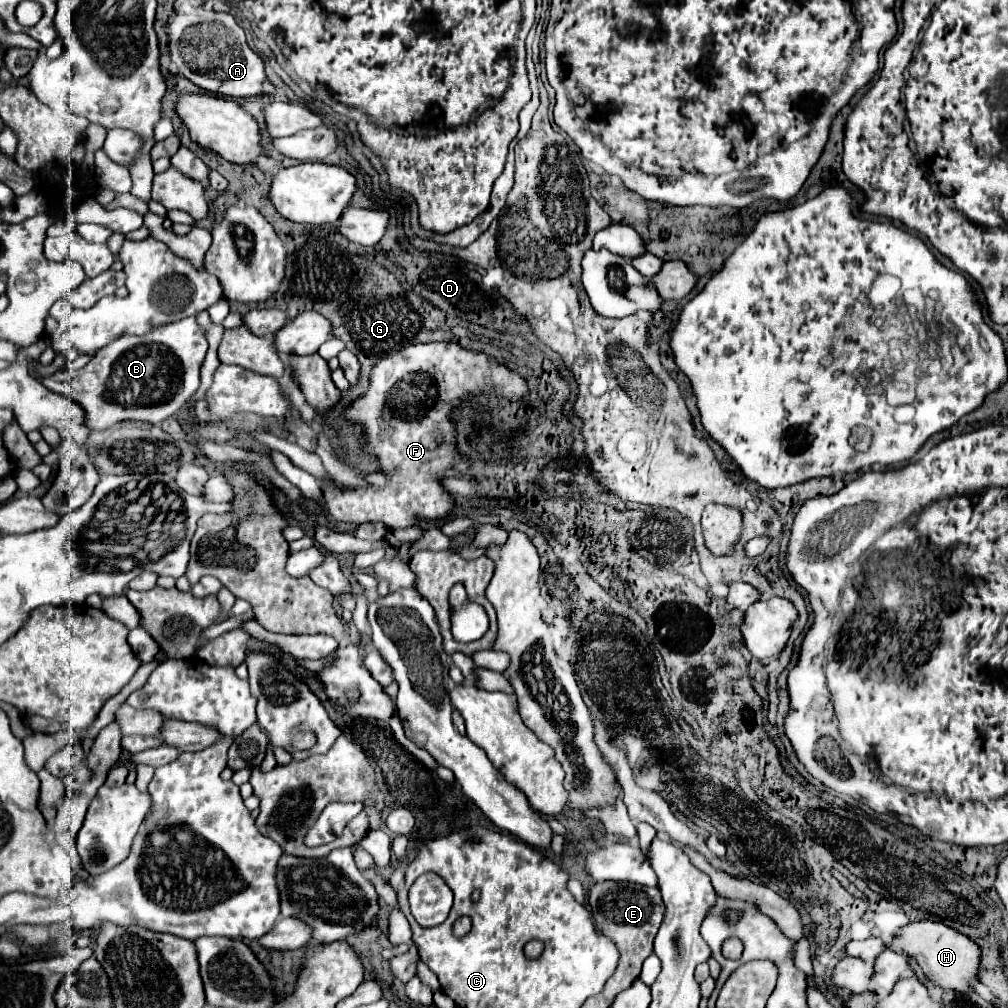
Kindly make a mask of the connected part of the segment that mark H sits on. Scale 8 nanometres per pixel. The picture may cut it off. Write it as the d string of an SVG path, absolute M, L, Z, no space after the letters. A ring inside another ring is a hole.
M940 921L908 923L900 927L898 935L890 943L886 943L886 947L902 949L908 957L916 959L916 963L922 967L924 975L930 981L942 985L944 989L952 989L958 993L968 991L970 981L976 979L976 971L980 965L980 949L976 947L976 943Z

